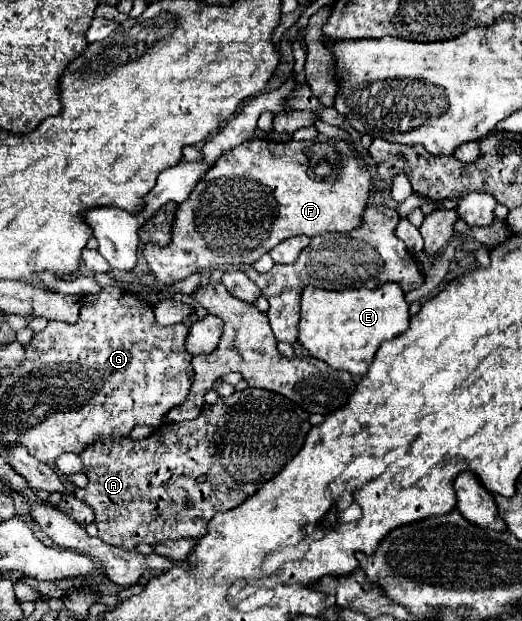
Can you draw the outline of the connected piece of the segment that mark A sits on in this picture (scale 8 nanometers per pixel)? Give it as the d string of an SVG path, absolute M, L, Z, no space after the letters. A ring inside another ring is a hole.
M246 388L228 398L218 398L214 404L204 404L200 416L194 420L162 424L144 440L126 436L88 444L80 454L88 484L86 488L76 488L74 496L92 506L98 538L106 544L134 550L138 542L156 544L160 540L200 538L216 512L236 508L264 482L274 478L302 448L308 430L308 414L298 404L268 390ZM200 476L204 476L204 482L196 482Z

